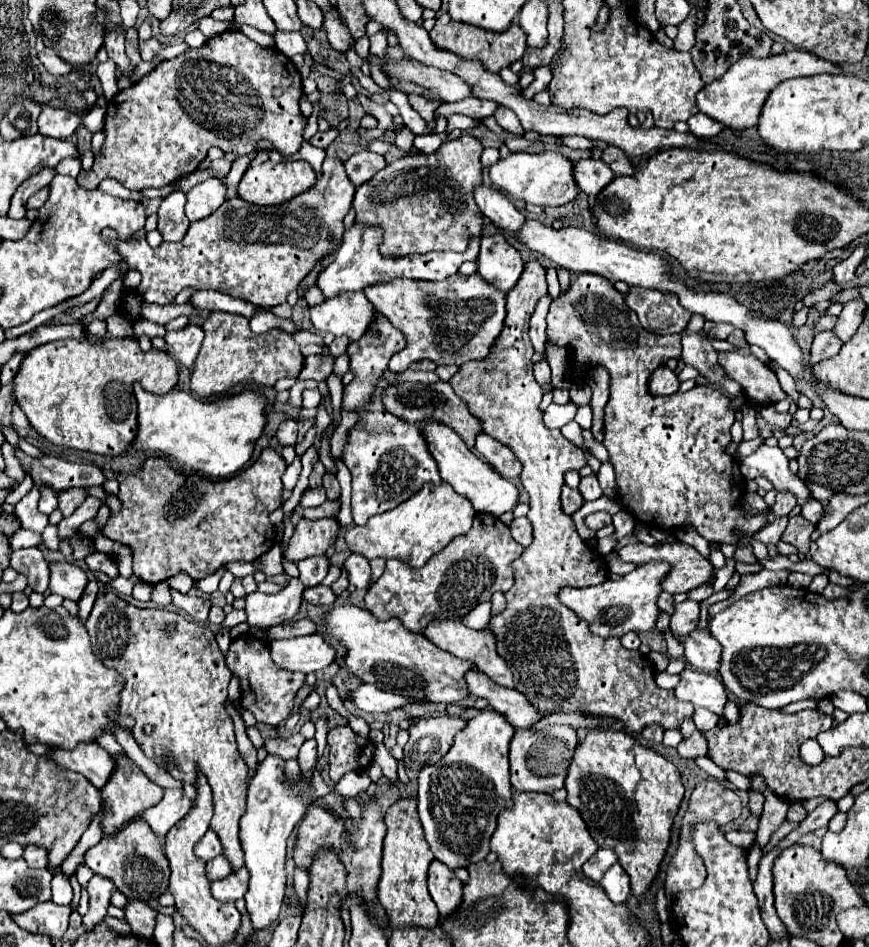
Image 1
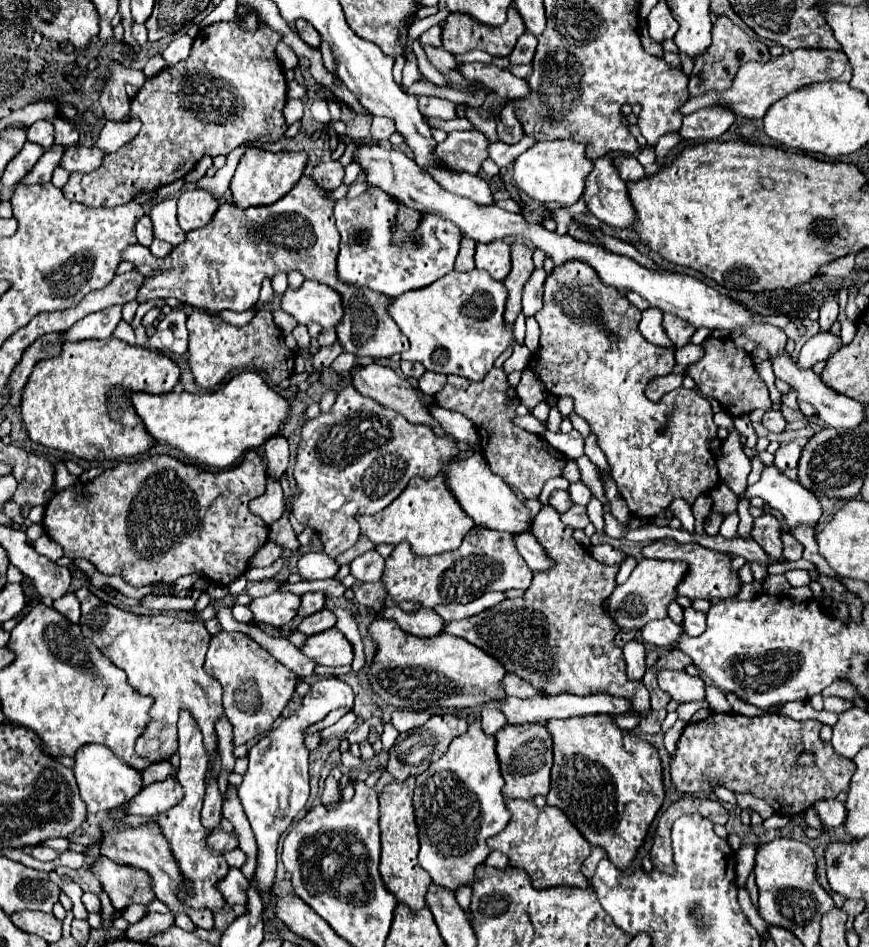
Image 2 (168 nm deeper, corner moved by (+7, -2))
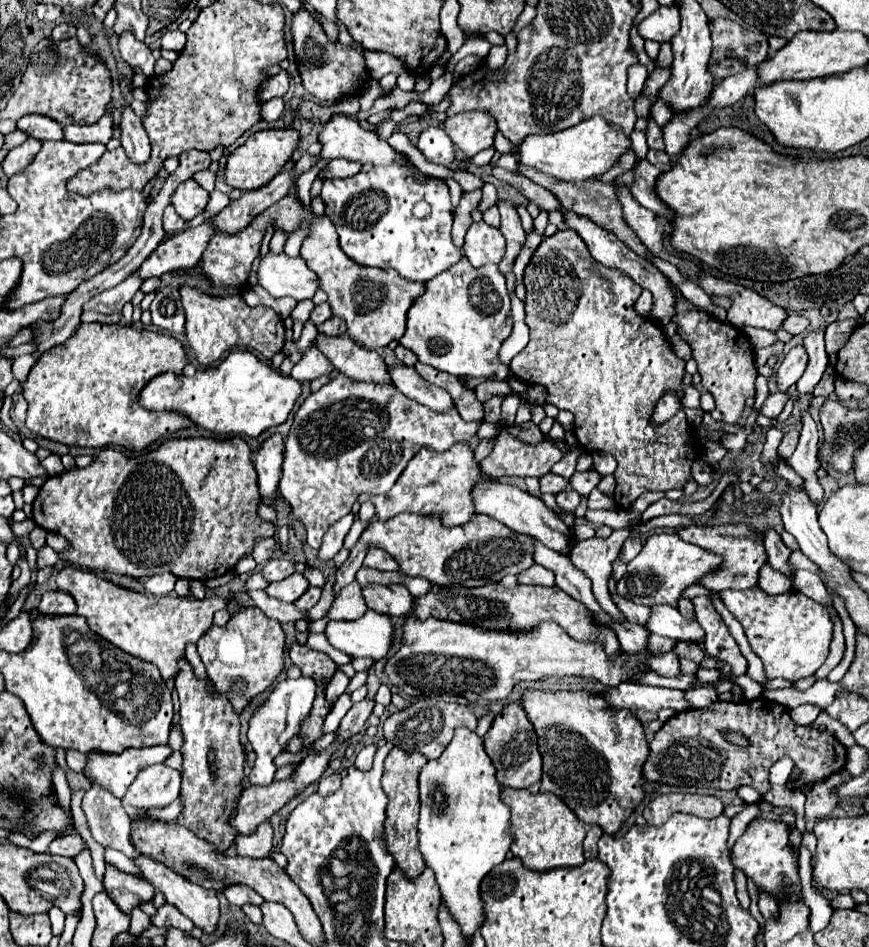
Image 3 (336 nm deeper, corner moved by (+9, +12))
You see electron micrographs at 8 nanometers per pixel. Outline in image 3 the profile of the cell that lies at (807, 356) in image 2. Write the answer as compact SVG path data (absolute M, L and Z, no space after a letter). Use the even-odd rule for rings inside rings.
M803 345L793 347L793 349L787 353L785 361L781 363L779 371L775 373L777 391L779 391L779 393L785 393L791 385L795 385L795 383L801 379L803 371L805 371L805 365L807 365L807 355L805 355Z

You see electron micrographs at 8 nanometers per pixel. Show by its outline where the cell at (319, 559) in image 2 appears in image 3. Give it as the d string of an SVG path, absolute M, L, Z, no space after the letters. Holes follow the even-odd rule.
M345 515L341 517L341 521L337 521L337 525L331 525L323 537L323 545L319 549L319 559L321 561L331 561L333 555L343 547L343 539L347 535L347 531L351 529L353 523L353 515Z

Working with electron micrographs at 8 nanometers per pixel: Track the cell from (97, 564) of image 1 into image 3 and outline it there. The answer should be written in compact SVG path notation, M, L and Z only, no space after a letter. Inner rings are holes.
M161 573L161 575L145 579L145 591L151 595L169 595L175 587L175 581L177 581L175 575Z

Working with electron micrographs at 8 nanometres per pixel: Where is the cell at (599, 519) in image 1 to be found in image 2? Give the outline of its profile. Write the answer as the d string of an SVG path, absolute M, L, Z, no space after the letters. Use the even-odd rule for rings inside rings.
M573 505L567 513L561 515L561 521L567 523L569 527L573 527L573 529L585 529L591 523L589 515L587 515L587 509L581 507L581 505Z

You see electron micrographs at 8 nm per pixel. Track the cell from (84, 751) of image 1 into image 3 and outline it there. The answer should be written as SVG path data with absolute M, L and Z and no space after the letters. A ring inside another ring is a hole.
M169 745L145 747L145 749L127 749L121 755L107 755L107 753L89 753L87 767L83 769L85 775L115 797L123 797L135 775L155 763L163 763L173 749Z

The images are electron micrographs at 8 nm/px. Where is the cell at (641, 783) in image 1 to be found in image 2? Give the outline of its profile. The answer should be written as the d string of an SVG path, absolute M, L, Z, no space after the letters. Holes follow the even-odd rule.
M609 715L551 719L547 727L555 741L555 763L551 771L551 791L547 795L547 805L559 807L593 847L603 847L611 863L625 871L633 865L639 847L645 843L649 825L653 823L665 799L663 767L657 749L641 737L615 727Z

